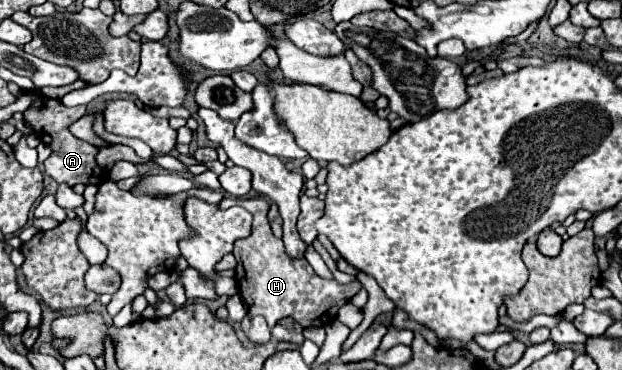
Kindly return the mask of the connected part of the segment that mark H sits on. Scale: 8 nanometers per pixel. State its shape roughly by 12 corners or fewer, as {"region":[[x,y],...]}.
{"region":[[227,196],[253,214],[235,242],[239,294],[271,328],[285,316],[325,326],[363,288],[287,256],[269,200]]}

